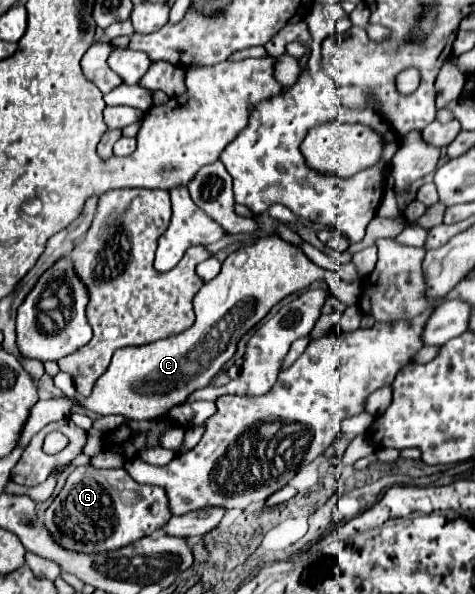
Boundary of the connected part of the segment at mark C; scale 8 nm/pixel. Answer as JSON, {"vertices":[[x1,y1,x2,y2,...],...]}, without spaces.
{"vertices":[[280,236,258,238,254,244,236,250,224,260,220,274,206,282,194,296,196,320,190,330,154,344,120,348,114,352,108,370,100,376,92,394,86,398,78,400,60,396,38,400,20,434,20,446,24,448,30,444,32,436,46,424,70,416,72,406,82,406,98,416,118,414,126,420,138,420,144,416,152,420,164,416,172,406,184,404,192,392,210,384,212,376,216,376,216,372,234,356,238,340,256,326,274,304,292,292,308,288,316,280,328,282,330,294,346,306,354,306,362,294,360,282,346,282,336,272,318,268,296,246,280,240]]}

